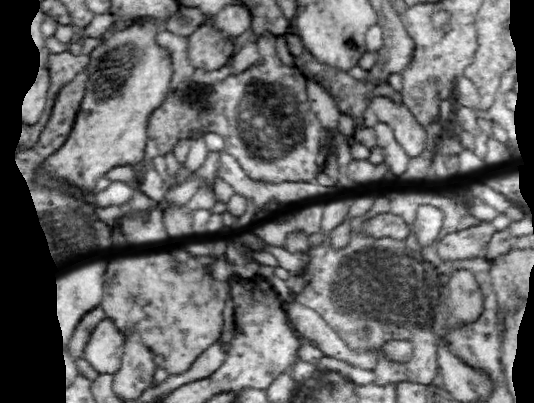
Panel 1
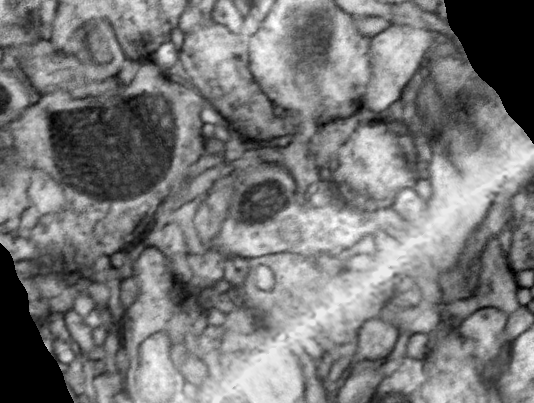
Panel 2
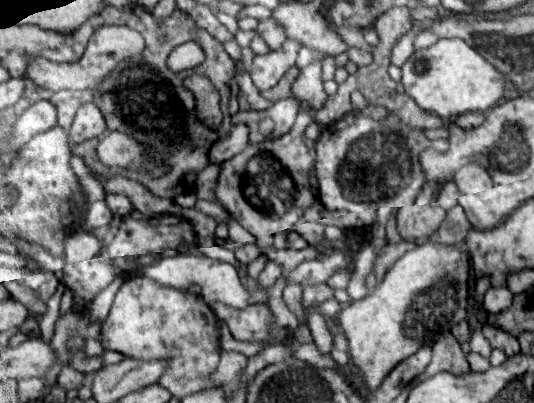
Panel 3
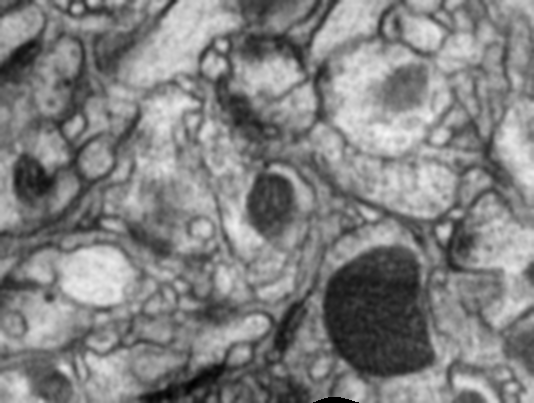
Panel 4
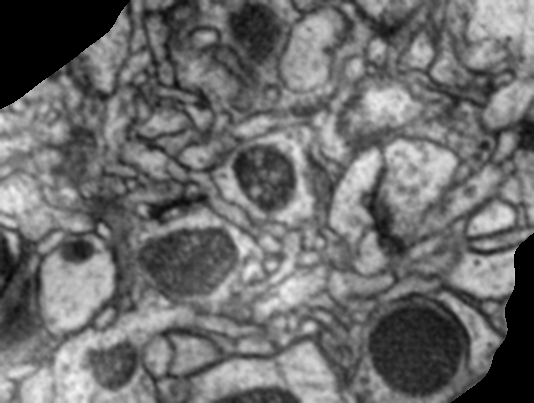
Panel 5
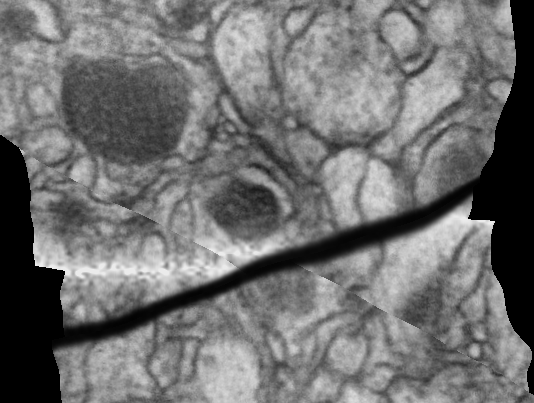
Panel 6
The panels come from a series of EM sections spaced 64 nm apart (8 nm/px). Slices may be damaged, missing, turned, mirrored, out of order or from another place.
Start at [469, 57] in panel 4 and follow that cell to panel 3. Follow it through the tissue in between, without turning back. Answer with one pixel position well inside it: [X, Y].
[112, 381]

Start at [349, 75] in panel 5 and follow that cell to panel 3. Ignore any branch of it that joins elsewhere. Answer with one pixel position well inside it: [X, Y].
[120, 205]

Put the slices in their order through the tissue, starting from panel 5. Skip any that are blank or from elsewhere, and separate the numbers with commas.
5, 3, 1, 6, 4, 2

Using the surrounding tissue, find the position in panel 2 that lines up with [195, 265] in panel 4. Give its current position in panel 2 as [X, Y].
[230, 296]

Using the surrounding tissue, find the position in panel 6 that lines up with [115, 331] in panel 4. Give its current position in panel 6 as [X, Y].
[170, 354]

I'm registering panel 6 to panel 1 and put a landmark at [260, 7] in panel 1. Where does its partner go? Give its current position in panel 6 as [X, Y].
[300, 393]

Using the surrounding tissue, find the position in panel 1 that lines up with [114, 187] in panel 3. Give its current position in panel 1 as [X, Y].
[326, 345]

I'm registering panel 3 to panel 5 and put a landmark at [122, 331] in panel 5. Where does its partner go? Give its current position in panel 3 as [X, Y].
[471, 143]

